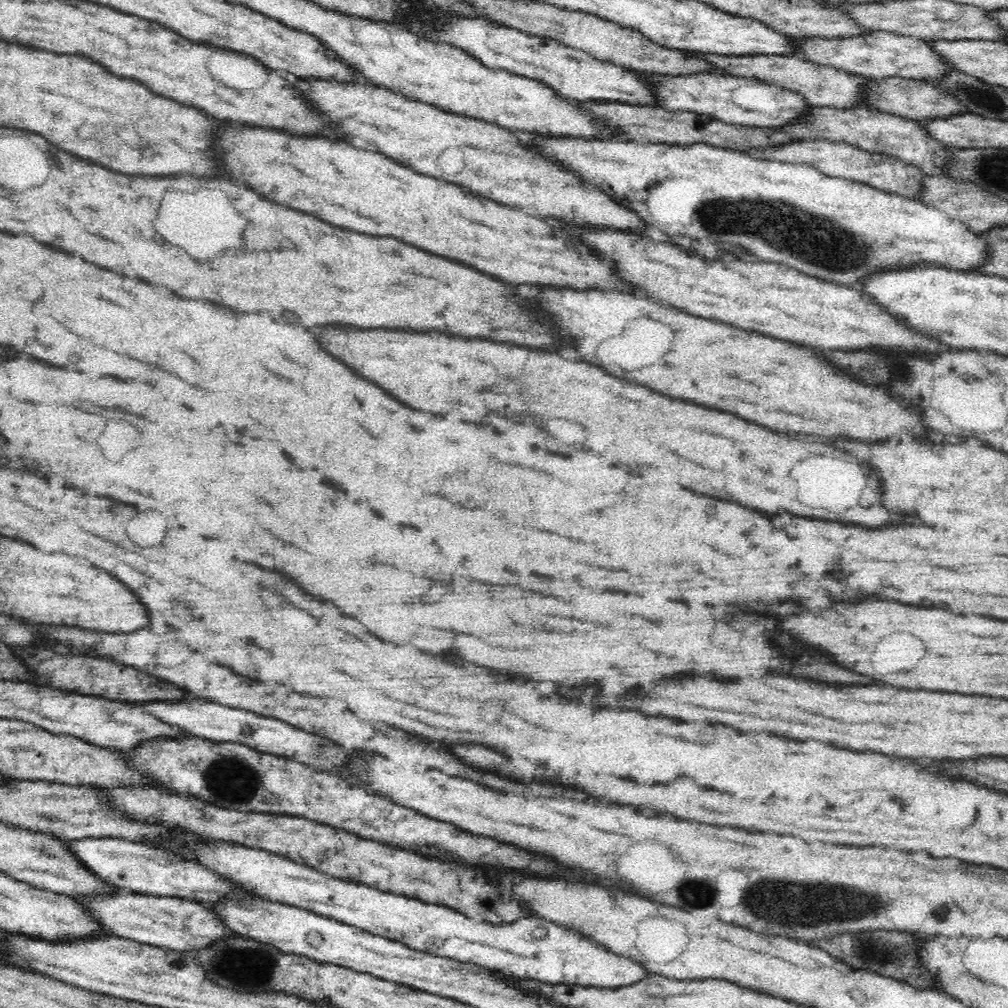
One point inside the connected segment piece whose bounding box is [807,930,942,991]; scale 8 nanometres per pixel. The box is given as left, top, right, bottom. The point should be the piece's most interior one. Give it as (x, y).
(896, 955)

